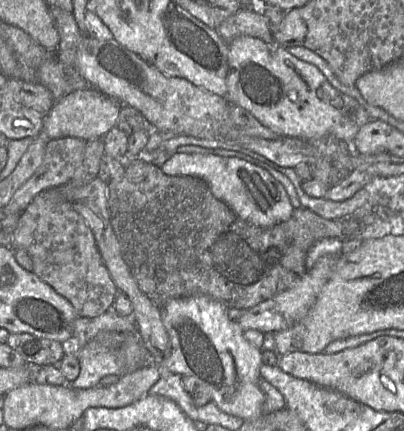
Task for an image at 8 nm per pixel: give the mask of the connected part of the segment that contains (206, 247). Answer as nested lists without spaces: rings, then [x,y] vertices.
[[[129,157],[121,180],[109,180],[107,185],[110,223],[120,245],[122,257],[136,280],[139,289],[159,308],[173,298],[205,295],[221,301],[228,308],[251,309],[255,305],[289,289],[302,278],[307,272],[305,266],[307,252],[316,242],[324,238],[336,238],[341,241],[352,239],[366,229],[374,221],[375,217],[363,216],[360,218],[347,217],[340,220],[327,220],[306,208],[298,208],[295,209],[290,219],[285,222],[271,227],[255,226],[240,219],[224,202],[217,199],[204,180],[192,176],[166,175],[161,168],[145,162],[141,157]]]

